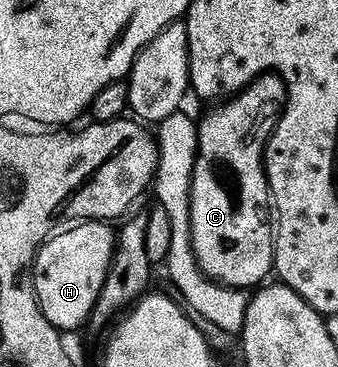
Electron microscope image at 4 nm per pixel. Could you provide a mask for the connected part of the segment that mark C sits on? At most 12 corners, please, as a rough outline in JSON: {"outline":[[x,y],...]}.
{"outline":[[274,73],[198,120],[191,248],[216,283],[272,274]]}

